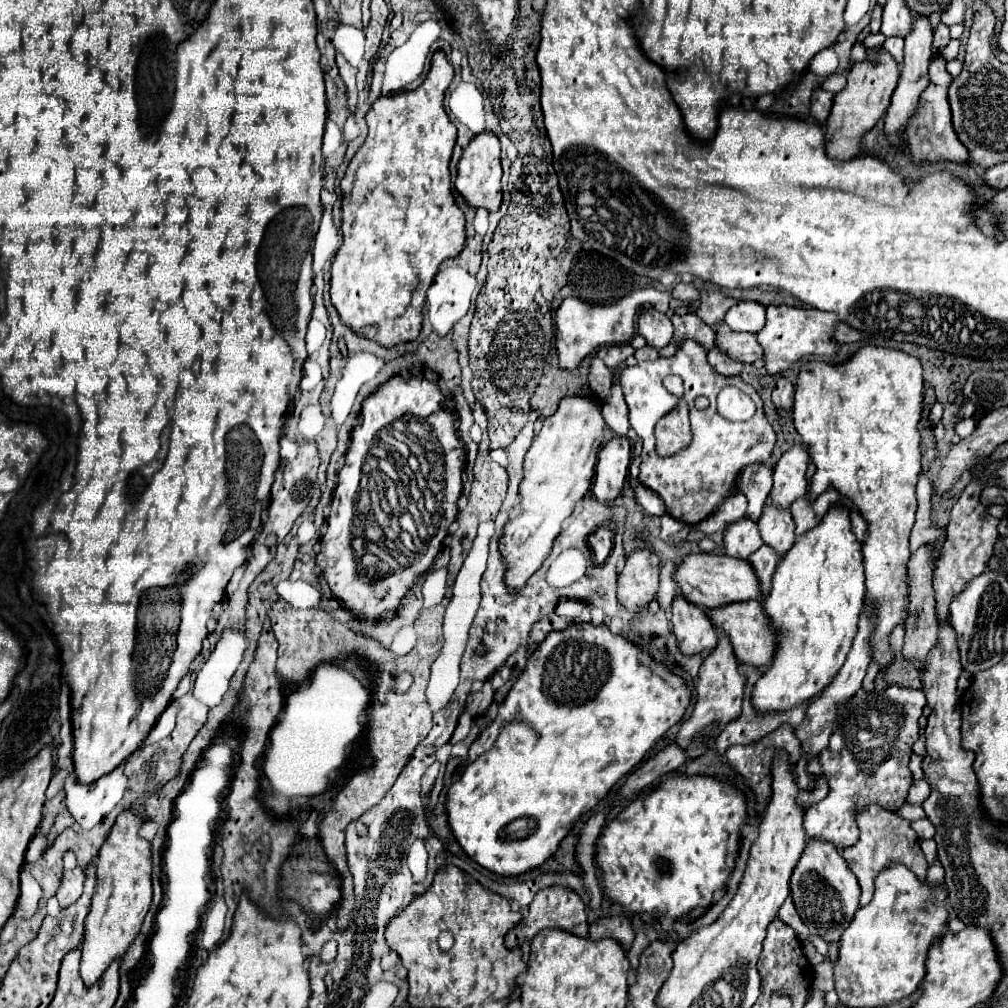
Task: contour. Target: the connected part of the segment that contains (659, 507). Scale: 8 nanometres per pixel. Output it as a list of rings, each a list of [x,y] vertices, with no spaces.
[[[636,487],[636,489],[634,489],[634,495],[636,495],[636,501],[642,505],[642,509],[644,509],[648,515],[662,515],[662,513],[666,511],[662,499],[660,499],[654,491],[650,491],[650,489],[646,489],[646,487]]]

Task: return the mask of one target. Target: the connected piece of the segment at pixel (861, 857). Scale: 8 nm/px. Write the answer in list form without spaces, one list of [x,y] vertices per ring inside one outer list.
[[[870,805],[858,815],[858,829],[860,829],[860,839],[854,845],[846,847],[842,851],[842,855],[860,883],[860,889],[862,889],[860,905],[870,903],[872,893],[874,893],[874,879],[876,879],[878,871],[884,871],[886,867],[890,867],[890,863],[904,863],[918,879],[926,879],[928,863],[922,855],[918,835],[914,833],[908,819],[904,819],[896,813],[890,813],[886,809]]]

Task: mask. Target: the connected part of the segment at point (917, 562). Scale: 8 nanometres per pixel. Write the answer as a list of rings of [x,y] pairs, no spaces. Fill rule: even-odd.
[[[922,545],[908,563],[908,575],[910,575],[910,613],[906,623],[906,643],[902,649],[902,655],[916,661],[916,667],[922,667],[922,661],[926,659],[928,651],[934,647],[938,637],[938,617],[934,607],[934,589],[932,589],[932,571],[934,571],[934,555],[926,545]]]

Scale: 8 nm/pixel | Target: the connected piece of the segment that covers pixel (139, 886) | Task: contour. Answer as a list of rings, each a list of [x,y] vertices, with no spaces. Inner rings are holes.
[[[124,811],[118,815],[106,843],[98,853],[98,887],[92,899],[92,909],[84,925],[84,947],[80,961],[80,975],[90,987],[106,971],[110,961],[122,957],[134,935],[138,935],[142,919],[150,907],[152,899],[152,861],[150,861],[150,843],[140,835],[144,819],[134,811]]]

